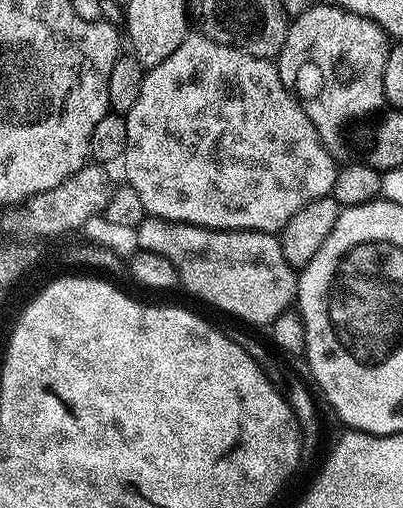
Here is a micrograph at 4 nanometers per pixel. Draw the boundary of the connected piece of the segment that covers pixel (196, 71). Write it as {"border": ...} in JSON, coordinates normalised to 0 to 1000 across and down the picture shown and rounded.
{"border":[[[499,65],[464,67],[462,79],[452,83],[447,96],[437,96],[437,104],[427,104],[427,112],[414,112],[409,120],[397,120],[397,128],[365,138],[347,167],[347,191],[337,191],[337,207],[328,207],[328,215],[310,220],[308,232],[318,254],[308,307],[310,358],[328,372],[337,372],[337,380],[347,380],[347,398],[355,400],[365,425],[385,431],[422,431],[432,439],[474,439],[489,447],[536,447],[563,455],[695,459],[705,443],[715,443],[720,429],[744,419],[754,404],[764,404],[764,396],[784,396],[821,382],[834,364],[841,323],[794,278],[764,222],[754,222],[749,205],[695,159],[687,130],[667,116],[625,112],[583,93],[546,89]]]}

